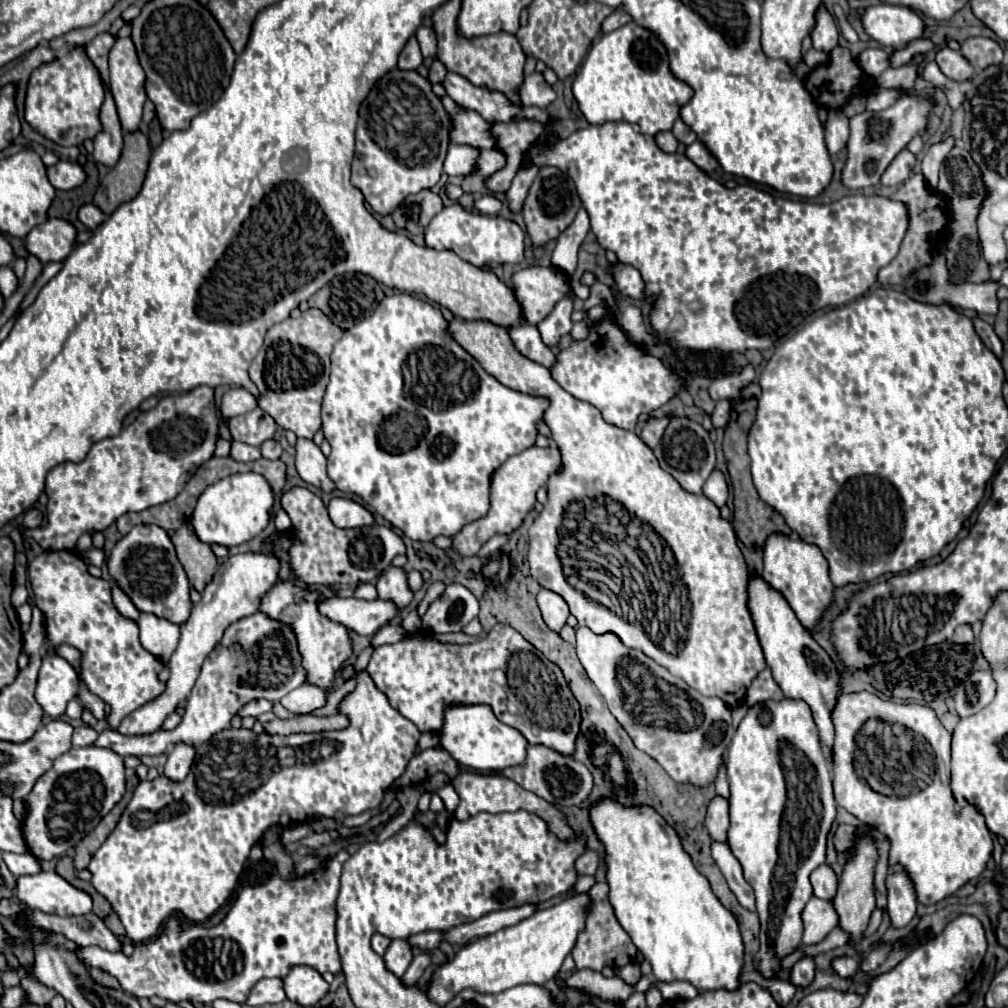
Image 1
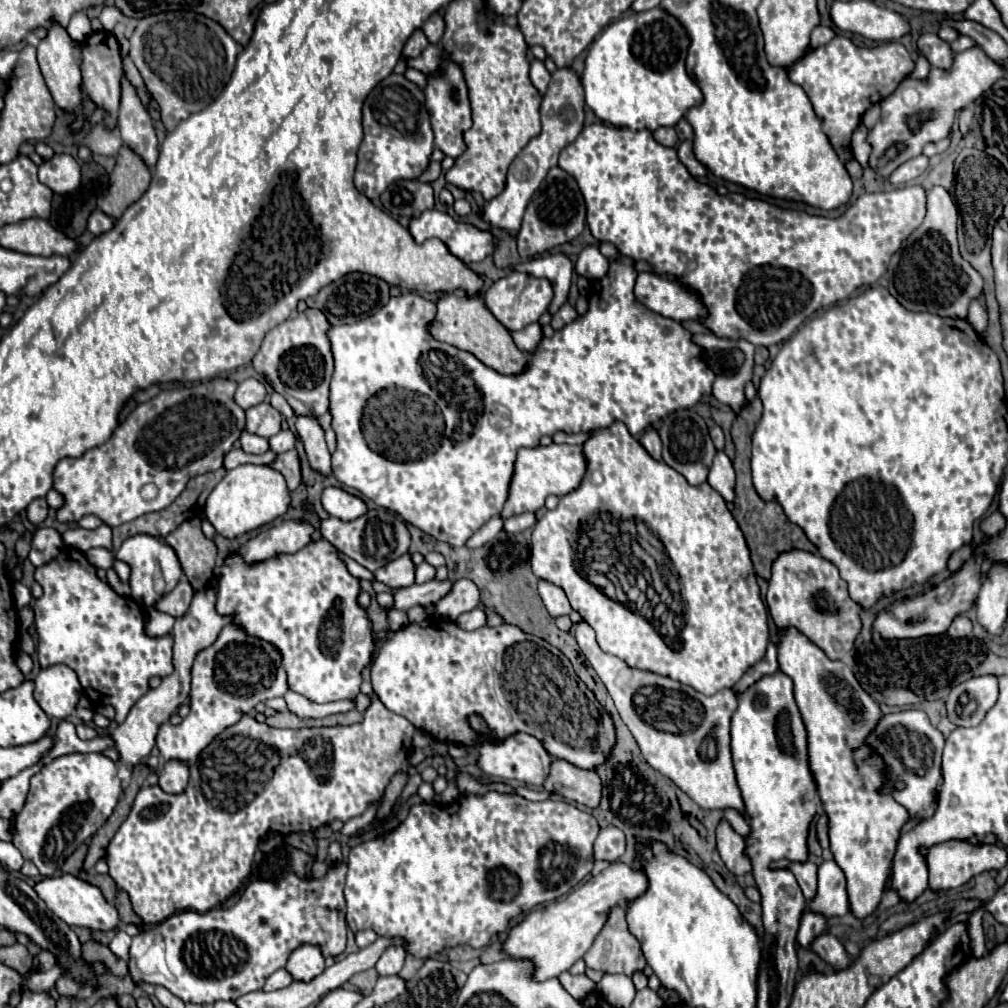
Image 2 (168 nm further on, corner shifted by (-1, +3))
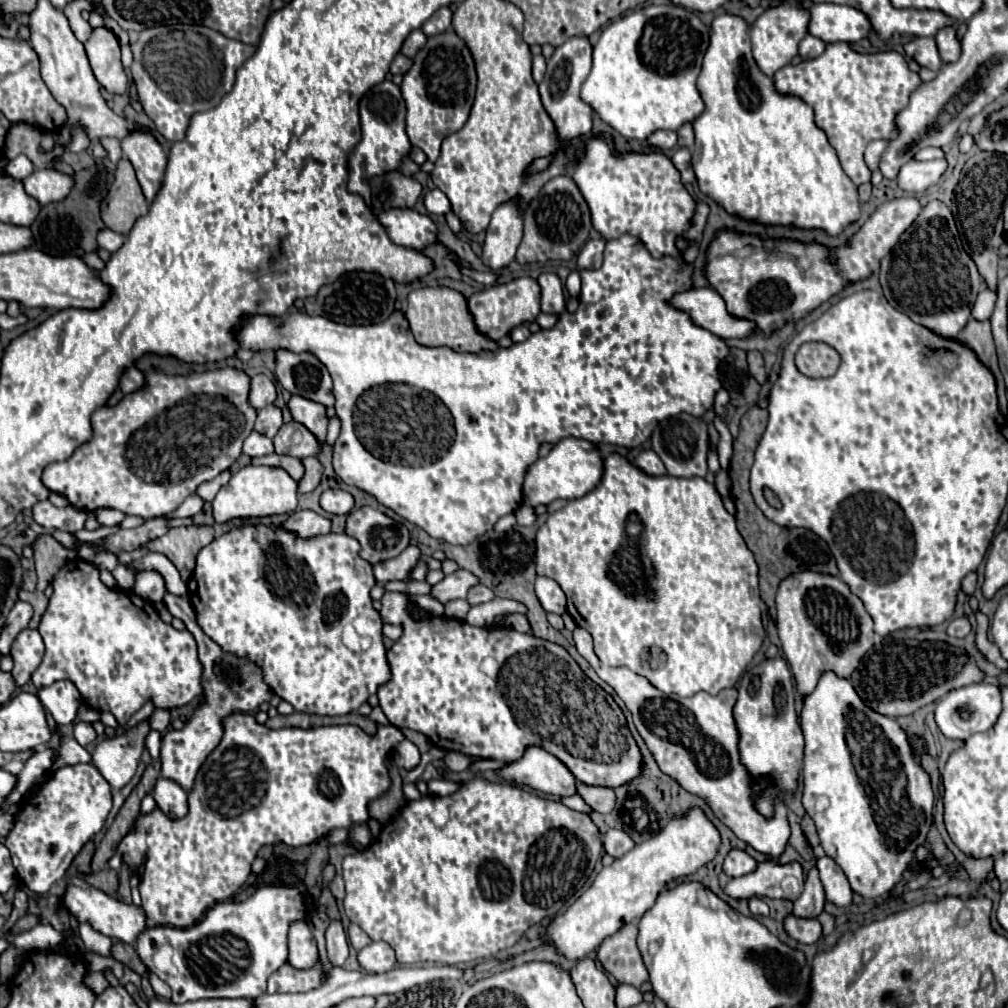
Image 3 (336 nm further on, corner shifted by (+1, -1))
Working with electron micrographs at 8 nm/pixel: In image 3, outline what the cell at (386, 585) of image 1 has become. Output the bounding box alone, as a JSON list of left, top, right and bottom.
[373,545,419,583]

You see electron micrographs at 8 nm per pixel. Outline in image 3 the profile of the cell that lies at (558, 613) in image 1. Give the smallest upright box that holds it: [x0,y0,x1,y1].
[535,577,565,615]

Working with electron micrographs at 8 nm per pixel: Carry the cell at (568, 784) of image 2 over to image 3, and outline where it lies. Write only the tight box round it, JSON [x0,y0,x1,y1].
[577,783,615,813]

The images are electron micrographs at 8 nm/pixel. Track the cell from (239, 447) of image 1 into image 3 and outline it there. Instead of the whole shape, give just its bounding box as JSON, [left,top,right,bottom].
[243,431,273,457]

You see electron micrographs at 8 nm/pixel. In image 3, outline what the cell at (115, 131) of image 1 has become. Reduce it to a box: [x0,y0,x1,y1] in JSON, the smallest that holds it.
[85,27,127,93]

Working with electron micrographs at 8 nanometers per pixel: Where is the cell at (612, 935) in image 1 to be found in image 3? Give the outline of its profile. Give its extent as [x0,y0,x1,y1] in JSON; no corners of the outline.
[597,923,647,987]

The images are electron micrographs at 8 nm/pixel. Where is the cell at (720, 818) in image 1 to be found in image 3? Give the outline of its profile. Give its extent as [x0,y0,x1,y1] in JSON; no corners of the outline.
[723,849,757,877]

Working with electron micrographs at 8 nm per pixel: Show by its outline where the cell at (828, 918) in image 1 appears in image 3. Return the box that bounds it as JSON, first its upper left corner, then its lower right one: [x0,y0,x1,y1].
[817,855,853,907]

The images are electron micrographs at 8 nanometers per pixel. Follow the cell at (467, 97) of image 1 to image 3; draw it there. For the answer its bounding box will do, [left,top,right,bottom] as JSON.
[391,53,411,75]

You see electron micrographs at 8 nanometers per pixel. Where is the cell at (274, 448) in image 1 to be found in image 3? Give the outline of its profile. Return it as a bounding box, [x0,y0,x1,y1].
[273,421,321,459]

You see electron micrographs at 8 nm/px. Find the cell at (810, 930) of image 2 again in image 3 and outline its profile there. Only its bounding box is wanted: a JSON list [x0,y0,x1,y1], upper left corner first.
[793,867,825,917]

